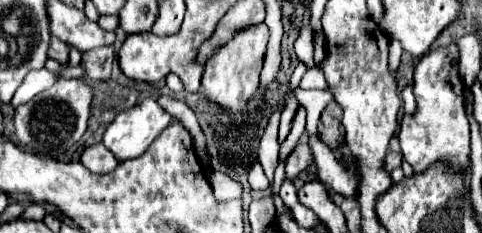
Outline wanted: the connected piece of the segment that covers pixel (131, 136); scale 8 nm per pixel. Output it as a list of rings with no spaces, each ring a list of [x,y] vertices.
[[[152,97],[136,107],[122,111],[106,129],[104,145],[118,157],[118,161],[140,157],[150,143],[170,125],[168,115]]]

